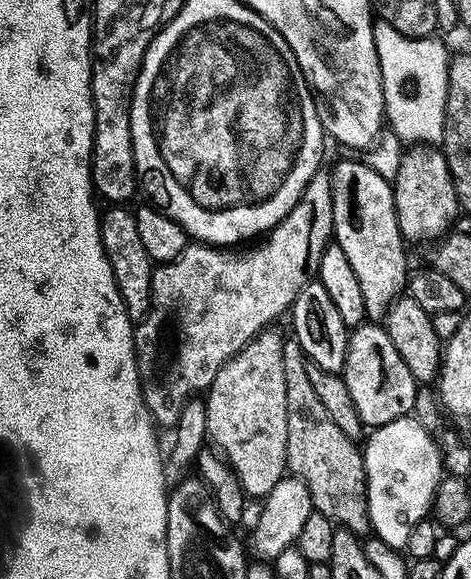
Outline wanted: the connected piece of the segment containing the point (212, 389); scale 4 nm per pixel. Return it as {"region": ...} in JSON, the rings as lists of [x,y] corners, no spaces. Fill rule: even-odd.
{"region":[[[276,328],[263,330],[261,334],[256,335],[251,342],[248,342],[237,354],[230,359],[227,364],[220,367],[218,376],[214,376],[212,385],[206,391],[206,401],[204,402],[206,420],[208,421],[207,437],[211,445],[232,465],[232,470],[238,476],[242,484],[245,495],[249,499],[256,498],[262,500],[286,476],[288,470],[288,457],[286,456],[286,372],[284,371],[284,343],[285,335],[282,336],[276,331]]]}

